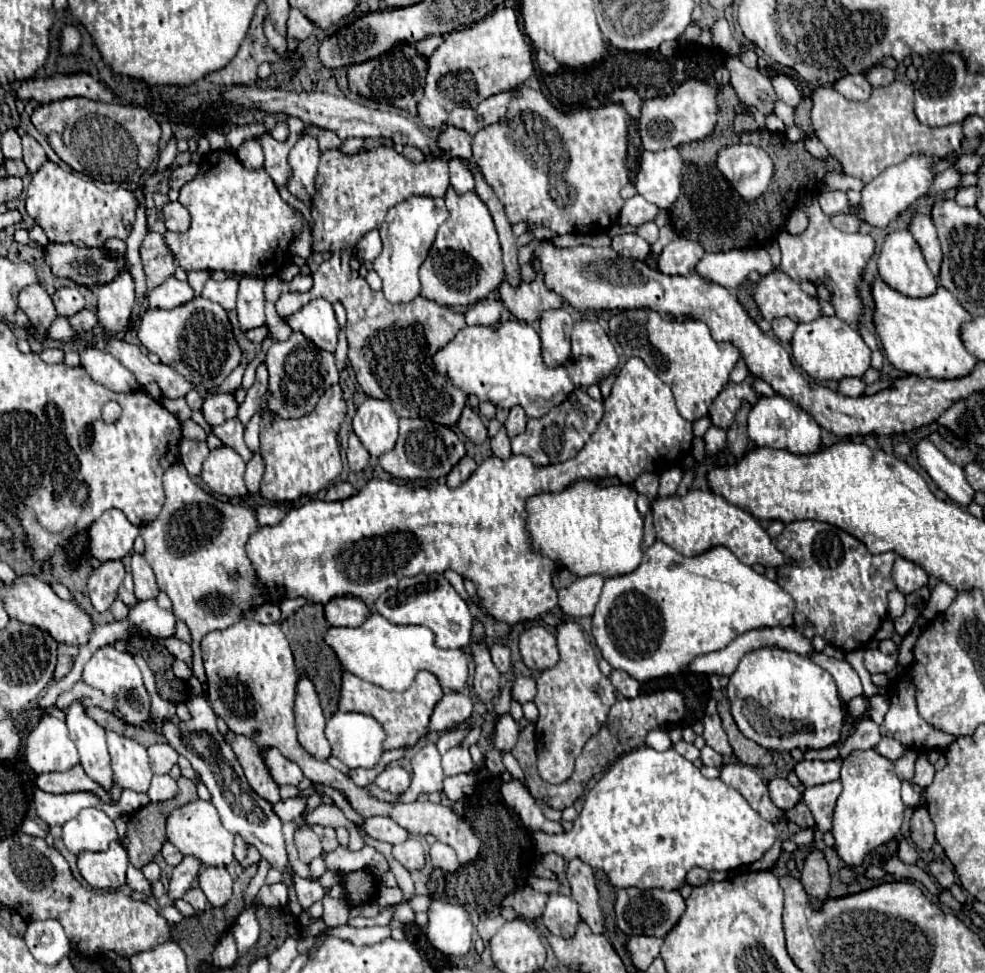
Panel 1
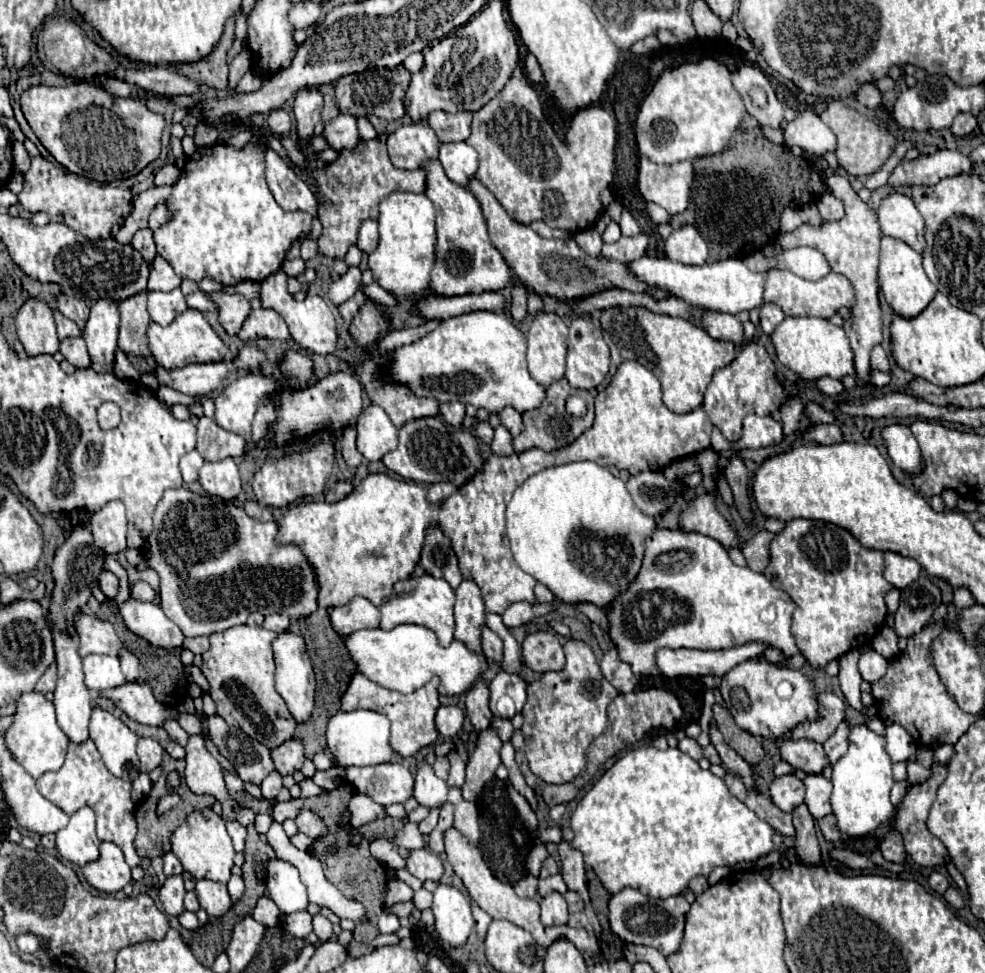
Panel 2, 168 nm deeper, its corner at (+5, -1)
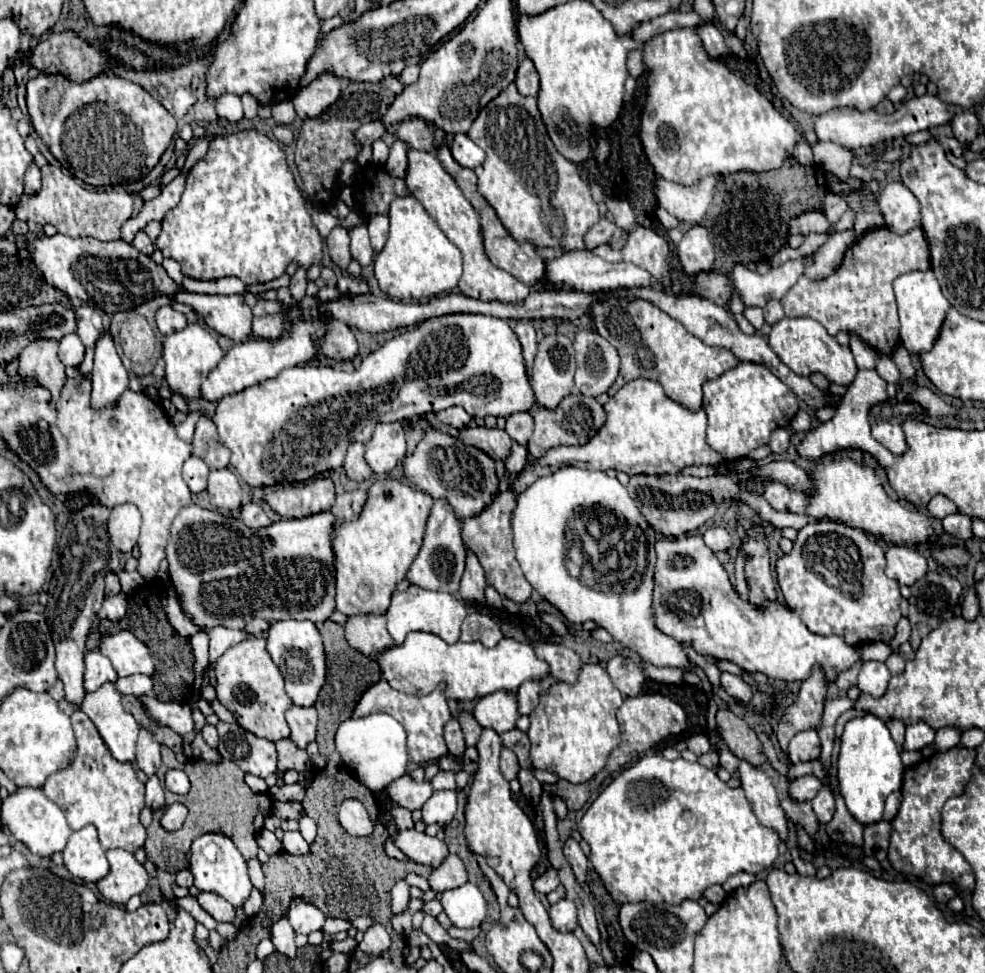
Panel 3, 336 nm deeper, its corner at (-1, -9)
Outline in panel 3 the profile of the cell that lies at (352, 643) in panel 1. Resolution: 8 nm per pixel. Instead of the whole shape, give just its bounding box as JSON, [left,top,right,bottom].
[378,632,550,702]

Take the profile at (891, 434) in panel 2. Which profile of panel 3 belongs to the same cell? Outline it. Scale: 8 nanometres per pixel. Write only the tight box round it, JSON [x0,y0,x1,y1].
[872,422,906,452]

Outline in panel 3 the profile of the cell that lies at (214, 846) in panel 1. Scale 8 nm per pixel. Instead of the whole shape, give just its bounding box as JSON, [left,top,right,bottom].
[190,834,252,908]

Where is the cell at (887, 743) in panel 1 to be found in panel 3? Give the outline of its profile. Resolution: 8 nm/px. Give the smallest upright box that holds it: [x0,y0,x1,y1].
[904,722,936,750]

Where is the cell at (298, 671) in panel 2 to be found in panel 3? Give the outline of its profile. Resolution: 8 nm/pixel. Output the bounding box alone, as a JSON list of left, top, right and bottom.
[266,620,326,704]

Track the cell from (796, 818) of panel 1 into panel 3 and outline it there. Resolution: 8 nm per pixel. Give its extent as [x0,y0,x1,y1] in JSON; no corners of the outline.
[782,798,818,836]

